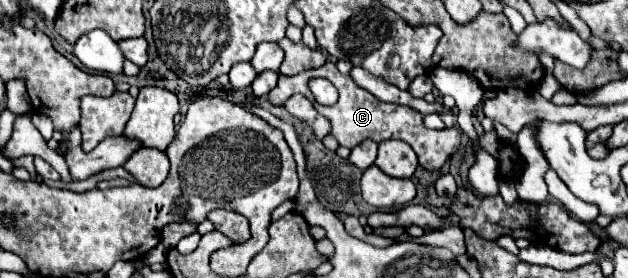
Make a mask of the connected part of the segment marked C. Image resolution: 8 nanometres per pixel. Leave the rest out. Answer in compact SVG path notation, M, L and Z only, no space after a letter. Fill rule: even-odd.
M328 60L324 66L314 68L314 70L304 70L296 76L280 76L278 86L268 94L268 100L276 106L282 106L292 94L302 94L306 96L310 102L314 102L316 110L326 116L332 122L332 136L340 142L340 146L346 148L354 148L360 142L372 138L374 142L384 142L384 140L404 140L406 144L412 146L412 150L418 156L418 162L422 168L430 170L430 172L438 172L444 162L460 148L460 130L456 128L446 128L446 130L428 130L424 126L422 114L412 110L410 106L400 106L400 104L388 104L388 102L380 102L376 96L372 96L368 90L360 88L350 74L340 74L336 70L336 64L332 60ZM316 76L322 76L326 80L330 80L336 88L338 88L338 102L334 106L322 106L314 100L308 82Z

